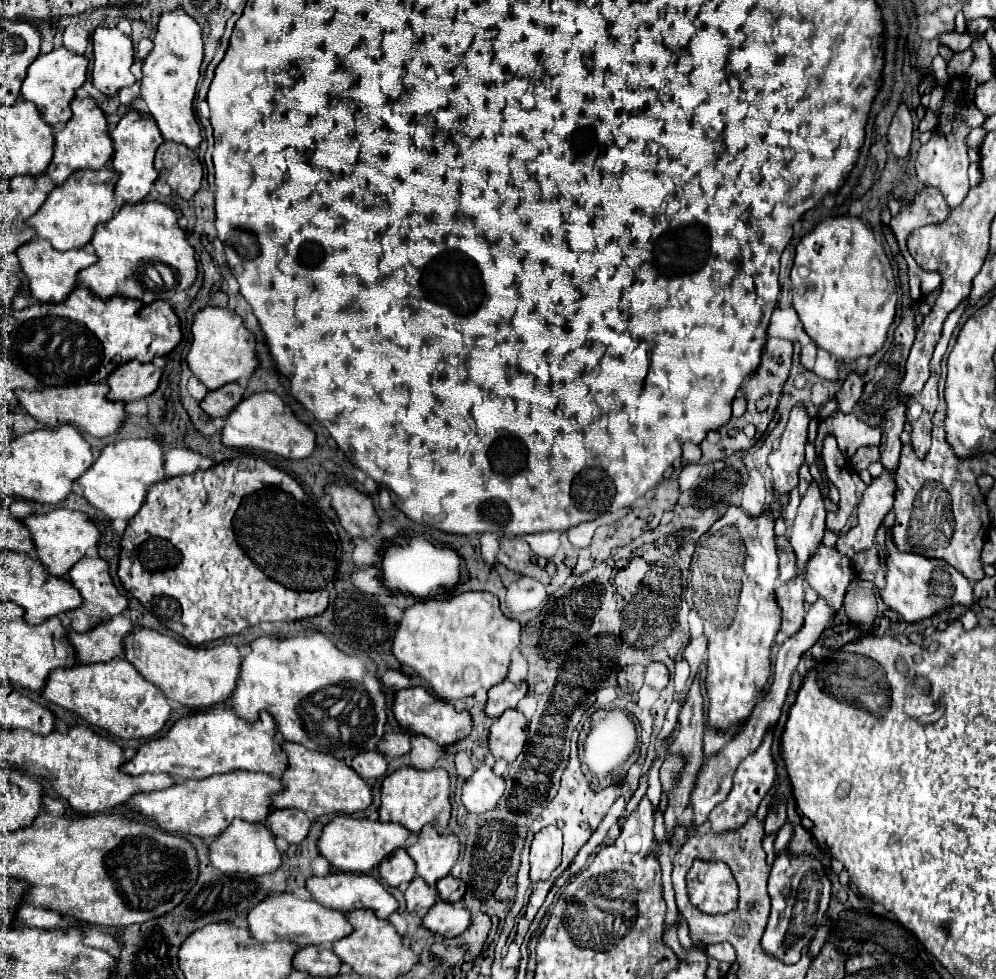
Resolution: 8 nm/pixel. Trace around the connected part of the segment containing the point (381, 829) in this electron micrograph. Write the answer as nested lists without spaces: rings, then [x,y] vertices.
[[[337,816],[323,828],[319,838],[319,852],[325,856],[337,872],[355,872],[365,874],[373,870],[385,856],[395,852],[397,848],[405,848],[411,832],[393,822],[371,822],[371,820],[357,820],[351,816]]]

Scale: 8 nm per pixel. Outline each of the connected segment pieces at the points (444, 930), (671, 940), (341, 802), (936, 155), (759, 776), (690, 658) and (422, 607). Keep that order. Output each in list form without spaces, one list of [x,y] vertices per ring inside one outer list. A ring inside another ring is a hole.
[[[439,900],[423,918],[423,926],[437,936],[457,938],[471,926],[471,914],[461,904]]]
[[[677,924],[675,926],[671,926],[669,928],[669,932],[663,936],[665,938],[665,942],[667,942],[667,946],[681,958],[683,954],[685,954],[685,950],[683,950],[683,946],[679,944],[679,938],[677,938]]]
[[[283,742],[283,750],[289,758],[289,768],[283,774],[285,790],[273,796],[275,808],[297,808],[313,816],[323,816],[361,812],[373,802],[369,784],[343,760],[323,752],[309,752],[305,746],[293,742]]]
[[[953,78],[949,82],[949,92],[945,94],[943,98],[943,104],[939,108],[939,124],[937,124],[937,130],[935,130],[935,138],[931,138],[925,146],[919,148],[919,154],[917,154],[917,162],[915,162],[915,174],[917,174],[917,180],[925,186],[935,188],[937,192],[941,192],[941,196],[945,198],[947,206],[953,210],[957,208],[963,198],[967,196],[969,192],[969,178],[967,178],[967,166],[970,165],[968,157],[968,144],[969,144],[969,128],[963,126],[963,120],[961,120],[961,106],[959,102],[953,102],[953,94],[955,96],[961,96],[963,92],[963,78]]]
[[[769,730],[765,734],[765,740],[761,742],[761,746],[751,754],[747,756],[739,768],[735,770],[735,780],[733,780],[733,788],[729,792],[729,796],[717,804],[709,816],[709,822],[711,822],[711,830],[713,832],[725,832],[725,830],[735,830],[739,828],[749,816],[753,816],[757,812],[757,806],[759,802],[763,800],[763,796],[769,792],[769,788],[773,786],[773,780],[775,780],[775,760],[771,756],[771,744],[773,744],[773,732]]]
[[[705,637],[698,638],[697,640],[691,639],[691,641],[688,643],[687,647],[684,650],[683,657],[689,664],[690,676],[686,682],[685,687],[679,690],[679,702],[681,702],[681,704],[685,702],[685,696],[687,696],[692,682],[695,676],[698,674],[700,666],[705,661],[706,652],[707,639]]]
[[[463,592],[447,600],[427,600],[407,608],[395,632],[393,654],[401,664],[419,672],[441,700],[453,702],[503,682],[519,636],[519,622],[501,612],[497,596]]]

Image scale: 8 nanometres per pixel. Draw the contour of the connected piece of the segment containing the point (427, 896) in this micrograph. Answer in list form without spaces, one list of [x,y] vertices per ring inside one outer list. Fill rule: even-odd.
[[[419,876],[409,884],[407,892],[405,892],[405,900],[407,900],[407,910],[419,916],[425,916],[425,912],[437,902],[437,890],[429,888],[429,884],[425,884],[425,880],[421,880]]]

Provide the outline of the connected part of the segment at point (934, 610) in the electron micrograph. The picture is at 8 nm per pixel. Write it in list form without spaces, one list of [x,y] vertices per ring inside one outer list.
[[[887,536],[887,546],[889,546],[891,556],[887,560],[887,586],[885,586],[885,590],[881,590],[881,598],[905,622],[909,622],[909,624],[921,622],[925,618],[939,614],[945,608],[951,608],[953,604],[969,606],[969,608],[973,606],[975,596],[973,596],[971,582],[965,580],[965,576],[961,576],[961,572],[957,572],[955,568],[949,572],[943,572],[943,568],[939,568],[935,564],[935,560],[931,560],[931,558],[923,558],[919,554],[897,552],[891,536]]]

